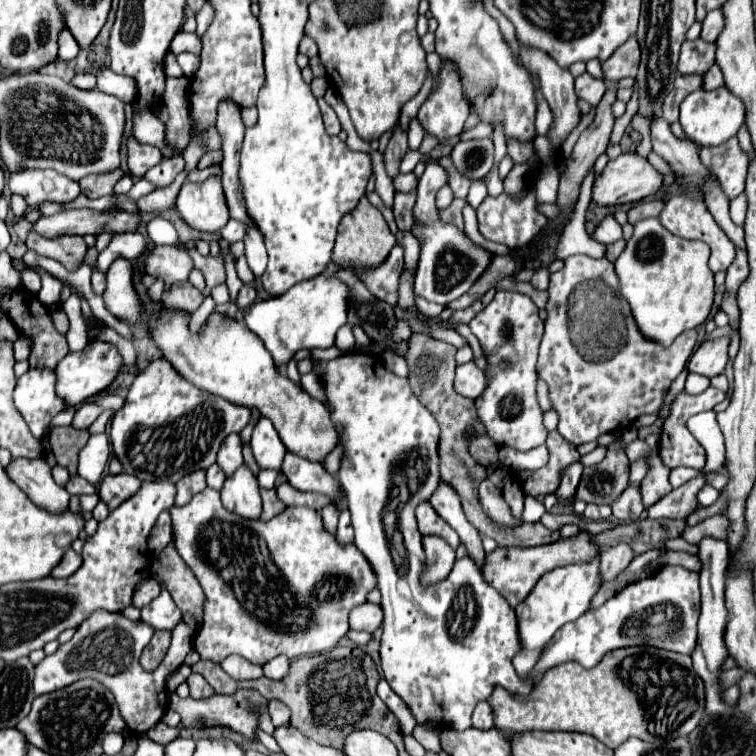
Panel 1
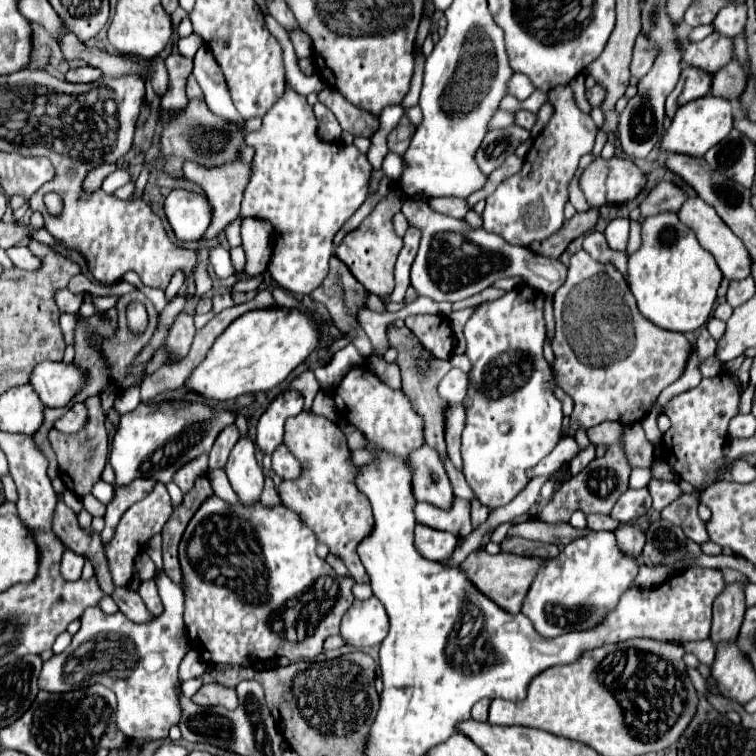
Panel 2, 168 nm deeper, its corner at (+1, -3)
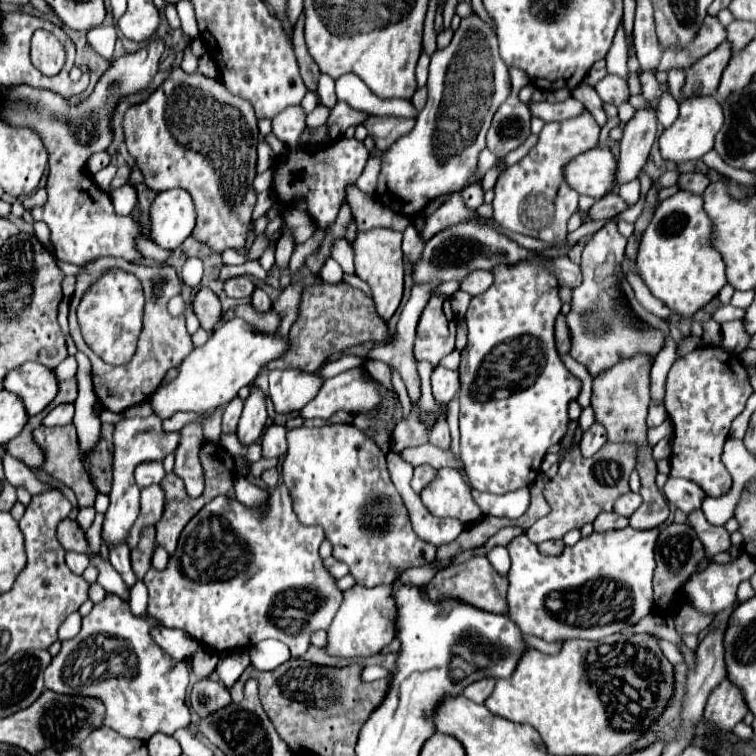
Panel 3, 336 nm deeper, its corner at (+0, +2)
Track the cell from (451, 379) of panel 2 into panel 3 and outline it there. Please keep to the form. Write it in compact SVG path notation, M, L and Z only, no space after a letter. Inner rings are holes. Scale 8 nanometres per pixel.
M437 366L431 376L433 384L433 396L439 402L449 402L459 392L459 374L455 370L447 370L443 366Z

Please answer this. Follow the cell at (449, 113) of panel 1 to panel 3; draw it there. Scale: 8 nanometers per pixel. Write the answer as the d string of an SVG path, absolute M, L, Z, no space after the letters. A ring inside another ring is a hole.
M477 12L461 18L449 46L431 54L427 104L417 114L415 128L383 156L377 184L379 200L399 214L415 216L429 200L463 190L477 174L479 152L485 148L491 118L509 94L509 66L499 56L495 30Z

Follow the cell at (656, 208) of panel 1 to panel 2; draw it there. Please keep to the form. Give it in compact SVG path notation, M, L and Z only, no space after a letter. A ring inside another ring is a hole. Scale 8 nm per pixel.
M660 181L640 203L642 217L658 215L662 211L678 211L678 207L682 207L686 199L688 199L686 191L680 189L676 183Z

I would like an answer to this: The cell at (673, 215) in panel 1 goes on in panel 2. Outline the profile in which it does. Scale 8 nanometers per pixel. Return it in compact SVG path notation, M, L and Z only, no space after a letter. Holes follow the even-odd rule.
M690 197L690 199L682 205L682 209L678 211L678 215L680 215L680 221L682 221L682 223L686 223L688 227L694 229L694 233L696 233L700 245L702 245L706 251L710 251L710 253L714 255L714 259L716 259L716 263L718 263L718 267L720 267L720 271L722 271L722 275L724 275L726 279L730 279L730 281L740 281L740 279L750 277L750 263L752 263L752 257L750 257L750 253L746 251L746 245L742 243L742 239L740 239L738 235L734 235L734 233L730 231L730 227L726 227L726 223L718 217L718 213L716 213L708 203L704 203L704 201L698 199L698 197Z

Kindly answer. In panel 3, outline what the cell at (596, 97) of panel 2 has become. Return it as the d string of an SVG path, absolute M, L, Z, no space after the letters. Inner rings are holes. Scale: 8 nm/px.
M607 74L603 80L599 80L595 84L595 90L597 90L597 94L599 94L599 98L603 102L609 102L609 104L615 104L615 106L623 104L627 100L627 96L629 96L627 82L621 80L615 74Z

